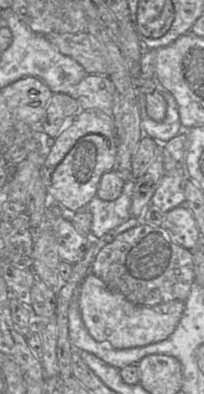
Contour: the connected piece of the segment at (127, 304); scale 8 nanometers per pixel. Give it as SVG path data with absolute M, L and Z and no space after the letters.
M89 273L79 286L79 308L89 334L99 342L109 342L115 348L144 346L169 337L178 325L185 303L173 300L155 306L139 306L121 293L111 290L100 278Z

